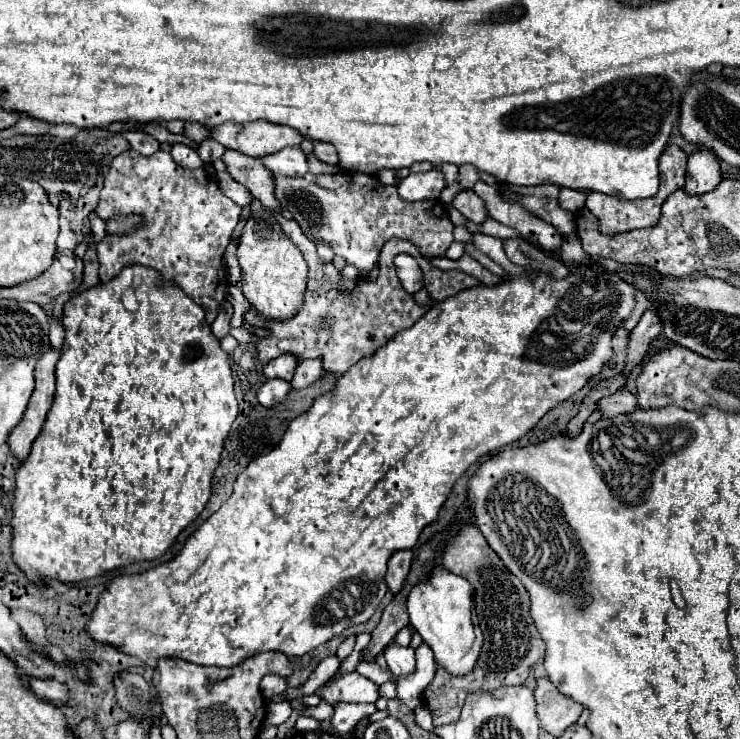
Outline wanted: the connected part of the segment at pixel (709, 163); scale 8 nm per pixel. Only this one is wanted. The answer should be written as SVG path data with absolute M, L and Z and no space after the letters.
M700 146L700 150L688 156L688 172L684 184L688 194L706 194L714 190L720 180L720 160L708 146Z

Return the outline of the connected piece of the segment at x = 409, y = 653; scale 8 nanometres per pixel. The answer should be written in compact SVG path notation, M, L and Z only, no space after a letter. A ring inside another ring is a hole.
M390 644L386 650L386 662L390 666L390 672L396 678L406 678L416 672L416 660L414 660L414 650L410 646L398 646Z

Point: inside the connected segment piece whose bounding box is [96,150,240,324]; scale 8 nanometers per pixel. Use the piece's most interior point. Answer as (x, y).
(188, 222)

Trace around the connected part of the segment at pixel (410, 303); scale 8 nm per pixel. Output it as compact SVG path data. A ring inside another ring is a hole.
M268 210L280 224L282 232L300 248L304 254L304 260L308 262L310 274L308 274L308 288L306 288L306 298L302 310L296 314L296 318L290 318L288 322L272 322L264 320L258 316L256 326L268 326L272 330L272 336L258 340L256 350L258 350L258 360L262 364L268 364L270 360L278 358L280 354L296 354L300 360L306 358L324 358L324 370L330 370L334 374L344 374L350 370L360 358L374 354L380 346L388 342L396 332L412 326L426 310L428 306L418 306L412 296L402 288L396 268L394 268L394 258L400 252L412 254L414 260L420 264L426 288L432 296L432 302L444 300L448 296L458 294L460 290L472 288L478 284L472 276L458 272L458 270L440 270L424 260L424 256L412 246L412 242L404 240L388 240L386 242L386 252L380 256L380 268L378 268L378 278L374 282L366 280L342 280L340 272L332 266L332 262L322 262L316 254L316 244L310 242L304 232L300 230L296 220L286 220L282 214L276 210Z

